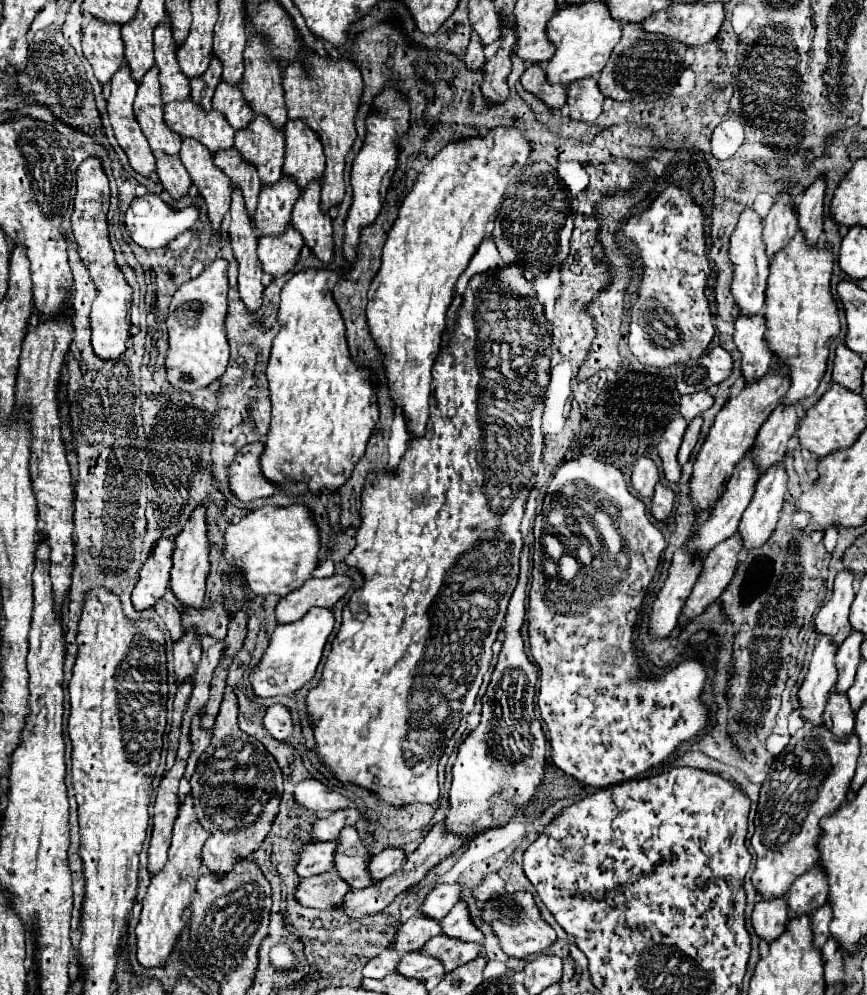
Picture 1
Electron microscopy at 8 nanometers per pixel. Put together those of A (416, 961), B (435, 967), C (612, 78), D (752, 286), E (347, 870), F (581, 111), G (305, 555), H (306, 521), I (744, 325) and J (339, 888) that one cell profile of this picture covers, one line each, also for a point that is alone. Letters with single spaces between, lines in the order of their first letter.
A B
C
D
E
F
G H
I
J

